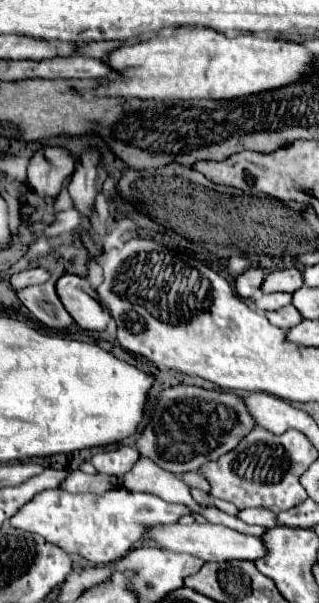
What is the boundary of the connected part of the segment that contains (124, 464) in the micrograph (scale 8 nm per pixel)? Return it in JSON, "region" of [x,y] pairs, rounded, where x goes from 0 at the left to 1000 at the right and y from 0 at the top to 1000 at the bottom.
{"region":[[[373,740],[373,743],[348,743],[298,753],[285,766],[304,776],[304,783],[379,793],[423,773],[436,760],[442,753],[436,746],[423,746],[423,740]]]}

